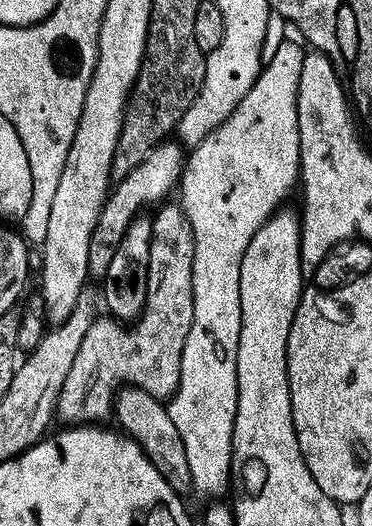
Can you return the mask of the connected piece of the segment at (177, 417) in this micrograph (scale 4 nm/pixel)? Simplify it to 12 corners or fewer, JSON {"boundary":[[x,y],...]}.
{"boundary":[[307,48],[269,52],[185,156],[192,329],[168,400],[189,482],[230,479],[240,261],[300,179]]}

